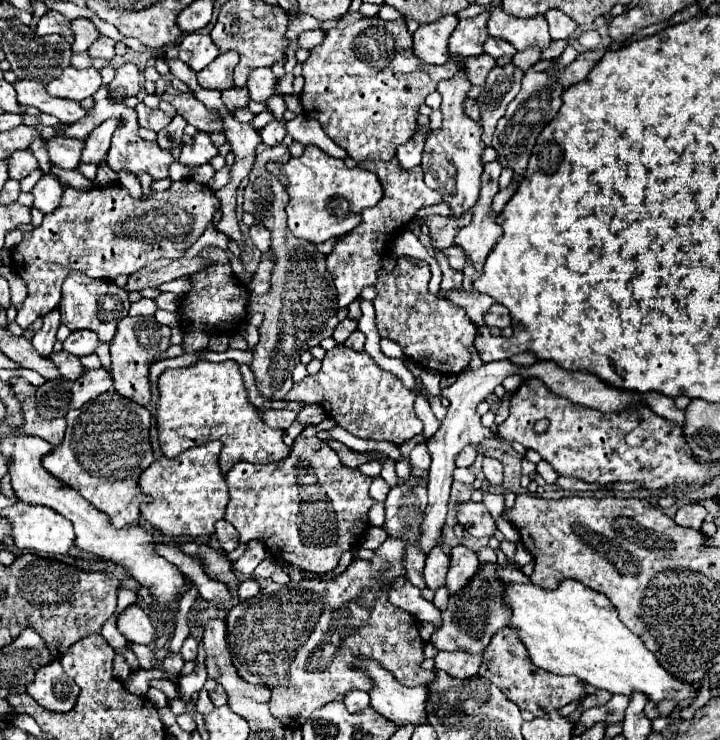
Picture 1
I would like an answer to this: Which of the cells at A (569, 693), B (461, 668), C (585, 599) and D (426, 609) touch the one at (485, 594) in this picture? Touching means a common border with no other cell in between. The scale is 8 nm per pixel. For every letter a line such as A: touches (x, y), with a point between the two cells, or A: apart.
A: touches (493, 635)
B: touches (461, 651)
C: touches (504, 604)
D: touches (440, 621)

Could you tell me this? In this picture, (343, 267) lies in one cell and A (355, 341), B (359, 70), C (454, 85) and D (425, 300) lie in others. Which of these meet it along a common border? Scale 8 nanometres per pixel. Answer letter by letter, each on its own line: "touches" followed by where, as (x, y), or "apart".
A: apart
B: touches (377, 160)
C: touches (428, 185)
D: touches (376, 276)

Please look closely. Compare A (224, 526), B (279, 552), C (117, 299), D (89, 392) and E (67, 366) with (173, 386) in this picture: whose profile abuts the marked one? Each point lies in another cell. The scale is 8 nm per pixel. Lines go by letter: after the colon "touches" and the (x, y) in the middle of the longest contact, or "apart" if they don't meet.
A: apart
B: touches (259, 463)
C: apart
D: apart
E: apart

